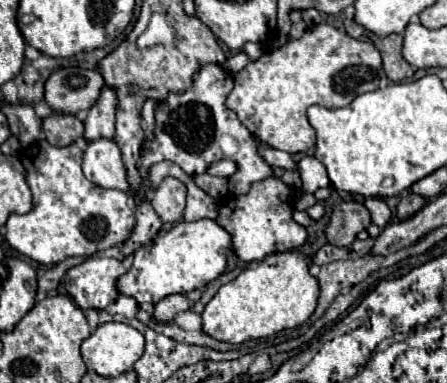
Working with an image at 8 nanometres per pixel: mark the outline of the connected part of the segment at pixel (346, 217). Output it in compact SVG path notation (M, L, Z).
M341 202L333 208L325 236L333 246L349 246L361 230L367 230L371 224L369 210L361 202Z

